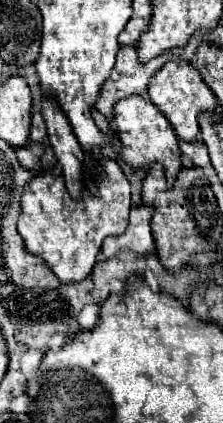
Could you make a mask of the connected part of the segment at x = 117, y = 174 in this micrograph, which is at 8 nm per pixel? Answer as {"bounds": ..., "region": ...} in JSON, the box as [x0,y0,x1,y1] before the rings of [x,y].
{"bounds":[18,158,132,282],"region":[[[116,158],[100,160],[100,164],[98,164],[98,194],[90,194],[86,190],[78,198],[72,198],[68,194],[62,174],[54,174],[54,170],[46,170],[46,172],[34,176],[24,188],[24,194],[20,200],[18,232],[26,242],[26,250],[40,256],[50,266],[50,270],[60,278],[60,282],[78,282],[78,280],[84,280],[92,272],[92,266],[100,252],[102,240],[106,236],[116,236],[126,230],[130,208],[132,208],[130,182]]]}

